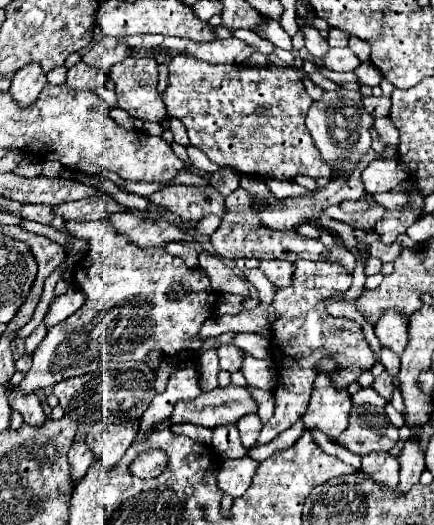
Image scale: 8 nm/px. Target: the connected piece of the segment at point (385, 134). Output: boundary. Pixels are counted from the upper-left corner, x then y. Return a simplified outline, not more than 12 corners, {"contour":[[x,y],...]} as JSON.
{"contour":[[376,118],[376,132],[386,144],[382,158],[394,156],[398,130],[388,118]]}

